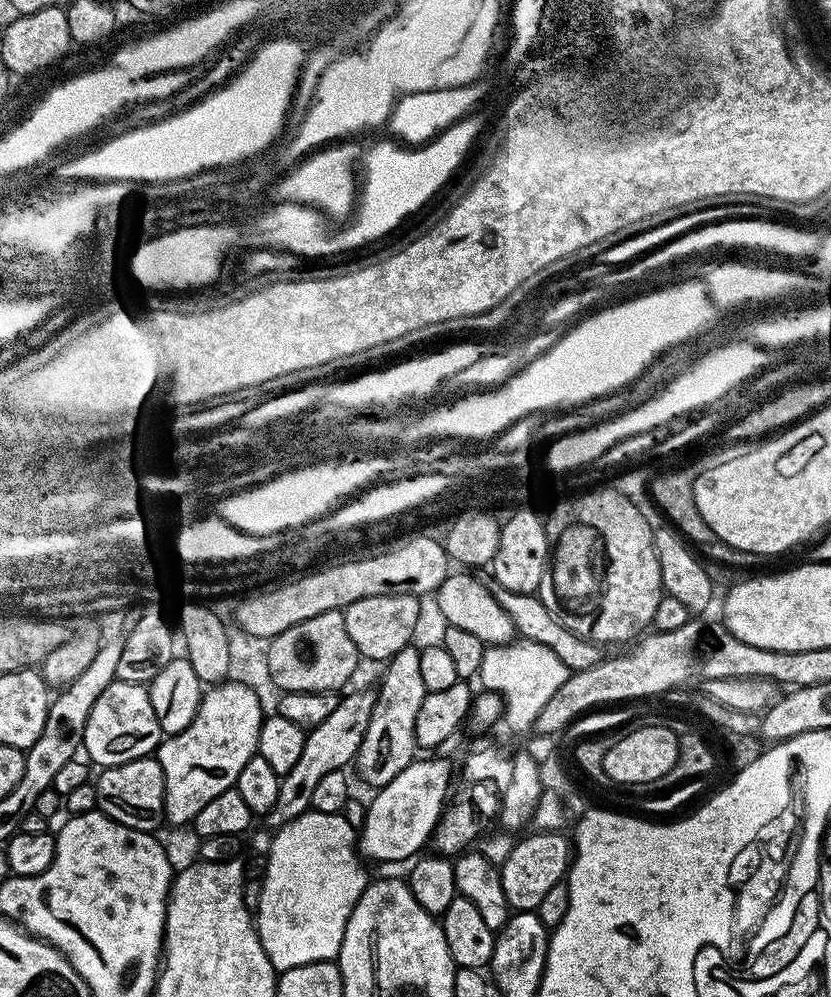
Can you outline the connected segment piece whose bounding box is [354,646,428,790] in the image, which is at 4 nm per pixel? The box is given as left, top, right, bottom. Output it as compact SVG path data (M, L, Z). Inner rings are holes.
M409 646L402 649L391 660L387 661L384 672L384 681L376 692L376 705L374 714L370 714L370 726L366 726L366 738L362 738L362 746L358 750L354 761L354 768L360 771L360 776L372 787L379 790L406 766L410 766L417 759L416 723L418 710L422 710L422 698L427 694L426 686L422 682L422 662L420 661L420 648Z

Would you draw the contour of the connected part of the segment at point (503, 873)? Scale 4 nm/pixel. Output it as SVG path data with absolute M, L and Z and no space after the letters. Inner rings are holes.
M536 830L533 836L515 841L510 854L499 865L502 890L506 890L509 909L518 912L534 912L543 896L553 886L558 886L567 877L570 861L574 855L573 845L560 830Z

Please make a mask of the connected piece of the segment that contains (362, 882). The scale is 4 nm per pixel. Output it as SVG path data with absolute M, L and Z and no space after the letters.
M309 810L275 829L272 845L268 848L268 869L262 872L264 889L261 902L254 909L256 932L277 973L310 962L335 961L340 955L346 922L370 882L364 877L358 851L358 832L341 813L326 814Z

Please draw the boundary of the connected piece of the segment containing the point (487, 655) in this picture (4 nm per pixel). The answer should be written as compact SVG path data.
M513 639L506 644L494 644L484 649L484 661L478 673L483 687L489 692L497 692L504 699L504 707L512 704L512 716L520 716L520 724L528 724L528 720L536 723L538 714L542 714L542 706L550 702L550 697L566 682L570 675L568 667L546 646L533 640Z

